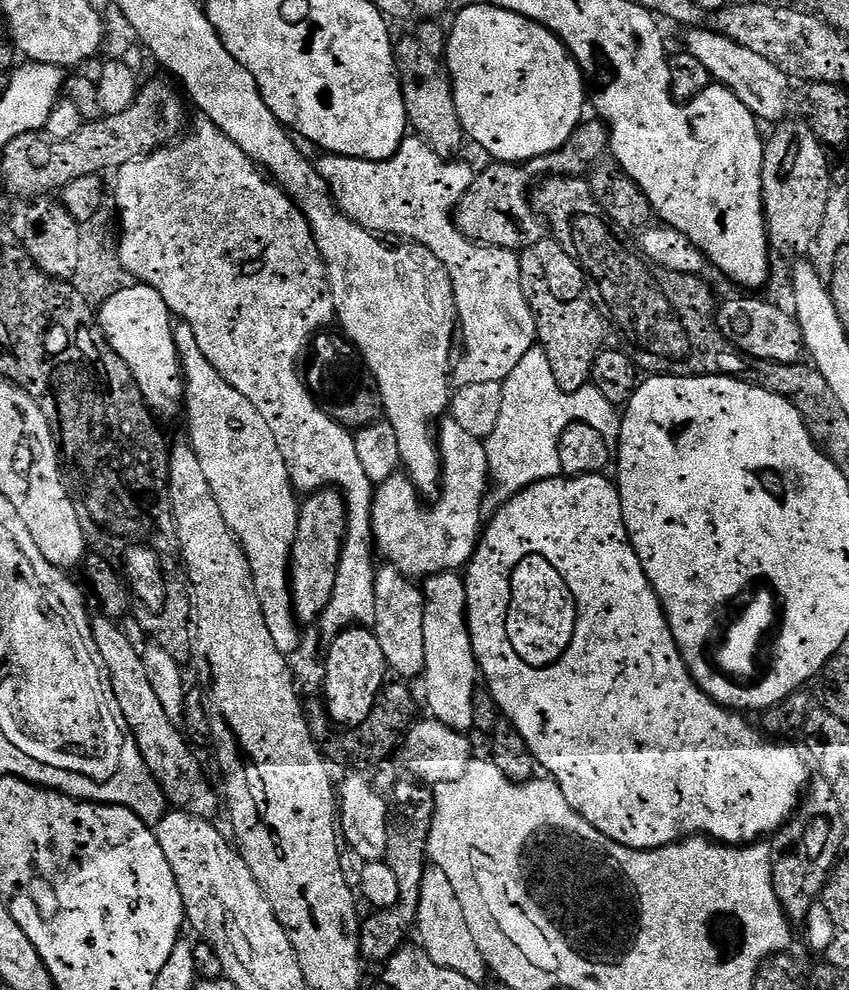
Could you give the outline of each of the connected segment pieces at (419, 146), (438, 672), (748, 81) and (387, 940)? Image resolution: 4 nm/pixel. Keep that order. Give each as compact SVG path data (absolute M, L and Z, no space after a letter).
M415 134L405 135L403 142L400 143L400 149L398 149L395 156L391 156L389 160L359 160L358 158L350 158L349 156L334 156L331 154L324 154L319 158L321 159L318 160L320 177L327 182L332 194L332 199L340 205L340 211L343 212L345 216L349 216L358 226L367 228L377 234L383 234L385 237L393 238L392 236L400 236L396 238L403 238L405 241L426 246L439 258L442 266L450 274L450 282L454 286L454 298L456 299L458 328L462 336L464 332L465 352L464 360L457 359L455 361L450 373L451 383L455 385L456 388L461 388L462 386L474 386L474 382L503 382L510 372L514 370L514 366L517 366L518 362L522 361L522 356L537 343L536 323L534 322L534 314L526 302L526 294L522 294L522 274L520 273L519 255L510 251L509 248L488 248L484 244L476 244L473 240L466 239L460 233L460 229L456 227L454 219L456 206L460 203L460 199L466 194L466 190L470 190L474 179L474 168L471 168L468 164L459 164L459 159L445 159L445 157L439 156L431 144L428 144L425 140L421 140L420 137Z
M439 572L423 581L426 666L422 683L431 719L468 734L473 731L474 694L478 689L478 669L474 646L468 632L468 586L463 575Z
M704 26L693 27L689 32L692 33L685 38L683 47L694 54L694 58L698 58L706 70L710 70L715 83L730 89L757 121L783 122L789 119L794 84L786 74L782 74L782 70L778 70L778 66L774 66L774 62L770 62L770 58L762 58L754 54L754 50L746 50L746 46L738 46L738 42Z
M412 778L404 781L393 790L388 805L388 833L390 841L386 844L383 863L390 866L394 879L398 882L398 902L389 908L373 911L372 920L365 919L360 926L360 954L365 961L387 962L395 952L405 947L408 931L416 926L418 902L422 894L424 871L430 867L428 843L432 833L432 823L436 813L436 793L427 784Z

